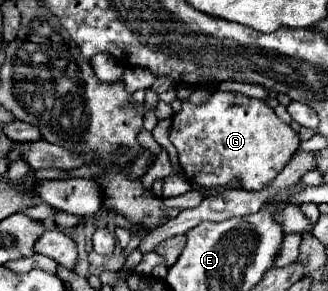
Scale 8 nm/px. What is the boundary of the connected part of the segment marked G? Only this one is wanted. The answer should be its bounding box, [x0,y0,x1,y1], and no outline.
[169,91,299,191]

